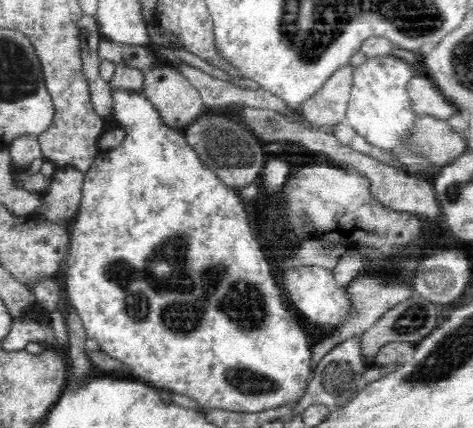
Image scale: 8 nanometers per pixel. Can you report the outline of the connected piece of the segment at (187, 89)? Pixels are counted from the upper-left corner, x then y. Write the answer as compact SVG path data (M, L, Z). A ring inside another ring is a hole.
M162 65L143 70L143 75L145 76L143 80L144 96L155 105L162 122L168 124L170 129L183 130L188 127L188 124L192 124L202 114L207 112L207 108L197 88L194 88L191 81L177 70Z

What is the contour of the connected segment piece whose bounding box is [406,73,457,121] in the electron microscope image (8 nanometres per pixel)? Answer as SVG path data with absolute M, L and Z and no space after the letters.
M417 74L409 80L408 98L412 101L412 110L418 115L430 115L438 120L447 121L457 111L456 105L442 94L432 79Z

